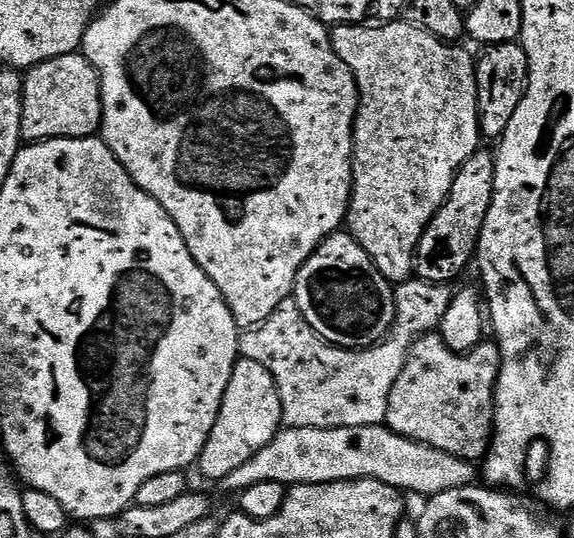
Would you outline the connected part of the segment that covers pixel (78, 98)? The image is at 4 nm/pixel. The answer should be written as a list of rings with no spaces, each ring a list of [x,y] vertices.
[[[82,52],[57,56],[26,71],[20,132],[28,143],[49,138],[90,138],[100,133],[102,123],[99,77]]]

